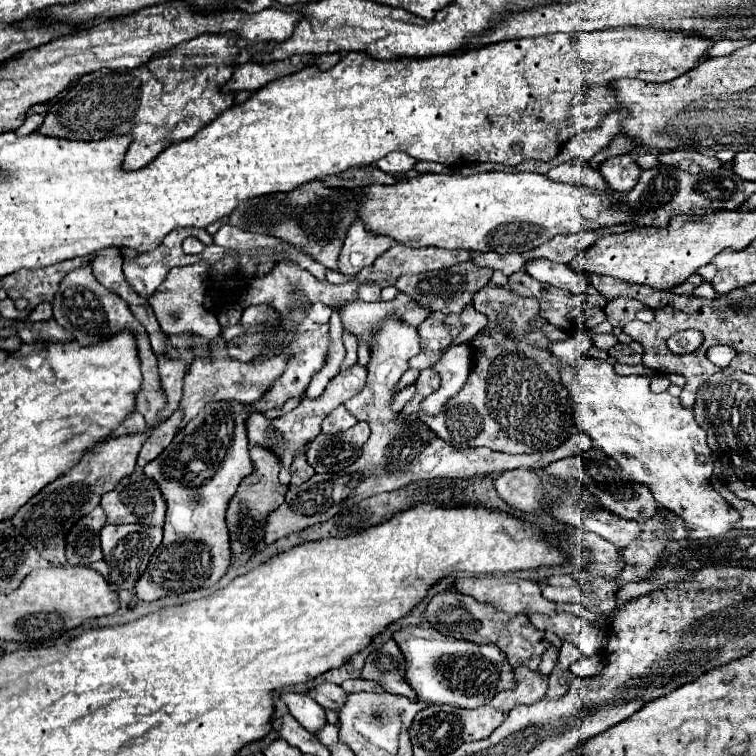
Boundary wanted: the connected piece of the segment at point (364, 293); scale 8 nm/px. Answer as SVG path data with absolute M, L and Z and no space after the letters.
M365 283L359 287L359 297L363 301L377 301L379 299L379 287L375 283L369 283L369 285Z

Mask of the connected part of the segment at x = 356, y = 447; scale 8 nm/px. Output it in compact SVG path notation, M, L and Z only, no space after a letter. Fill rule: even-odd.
M359 421L355 427L337 435L317 435L307 445L307 461L315 473L335 473L349 467L359 455L363 443L369 439L369 425Z

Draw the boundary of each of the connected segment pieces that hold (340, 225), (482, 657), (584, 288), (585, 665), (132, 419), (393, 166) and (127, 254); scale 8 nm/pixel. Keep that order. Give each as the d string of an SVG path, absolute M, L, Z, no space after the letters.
M309 181L289 193L269 193L241 201L237 209L229 215L227 223L233 227L241 227L243 231L265 233L283 239L293 247L305 251L325 267L337 271L337 255L349 227L357 217L355 207L357 195L353 191L331 189L325 187L321 181Z
M403 627L397 633L395 643L407 659L409 685L417 693L417 699L427 705L477 709L489 703L497 693L515 687L513 667L507 663L499 647L449 639L433 627Z
M533 259L525 263L525 271L535 277L537 281L549 283L553 287L571 291L571 293L587 293L589 287L589 277L587 275L577 275L575 271L569 271L567 265L553 263L547 259Z
M581 657L577 663L573 663L571 673L577 677L591 677L591 675L597 675L601 667L603 667L601 657Z
M135 411L127 417L127 421L123 421L123 425L119 425L119 429L113 431L113 435L121 437L121 435L129 435L129 433L143 433L145 429L147 429L145 419Z
M393 151L387 157L377 161L377 167L381 171L385 171L385 173L391 173L391 175L407 173L409 169L413 169L413 165L415 165L415 159L411 155L407 155L407 153L403 153L403 151Z
M189 229L171 231L171 233L163 239L163 243L161 243L157 249L153 249L153 251L149 251L149 253L143 253L143 255L135 255L135 251L131 248L124 247L121 249L124 258L123 273L125 273L127 281L133 285L133 289L135 289L141 297L151 297L151 295L157 291L157 287L161 285L161 281L165 279L165 275L169 273L169 269L175 267L175 265L191 265L191 263L197 263L197 261L203 261L203 259L209 261L209 263L215 263L215 261L219 261L219 259L223 257L223 249L217 247L217 245L207 245L201 253L197 253L197 255L187 255L187 253L181 249L181 241L183 241L185 237L189 237Z

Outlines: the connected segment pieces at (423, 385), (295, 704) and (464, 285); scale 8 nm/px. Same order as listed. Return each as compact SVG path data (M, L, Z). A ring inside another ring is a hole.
M425 369L420 371L419 378L417 379L415 386L417 392L413 401L403 409L403 415L409 415L409 413L418 412L420 410L419 404L427 396L434 393L440 387L440 377L437 371L433 369Z
M283 693L281 699L287 703L291 715L293 715L309 733L317 735L317 733L325 727L325 723L327 723L325 711L323 711L321 705L319 705L317 701L313 701L309 695Z
M471 261L467 263L459 263L455 267L449 269L441 269L441 271L431 271L431 273L421 273L421 275L403 275L403 279L397 281L397 291L399 293L407 293L417 305L441 313L461 313L471 301L473 295L485 287L491 281L493 271L487 267L477 267Z

